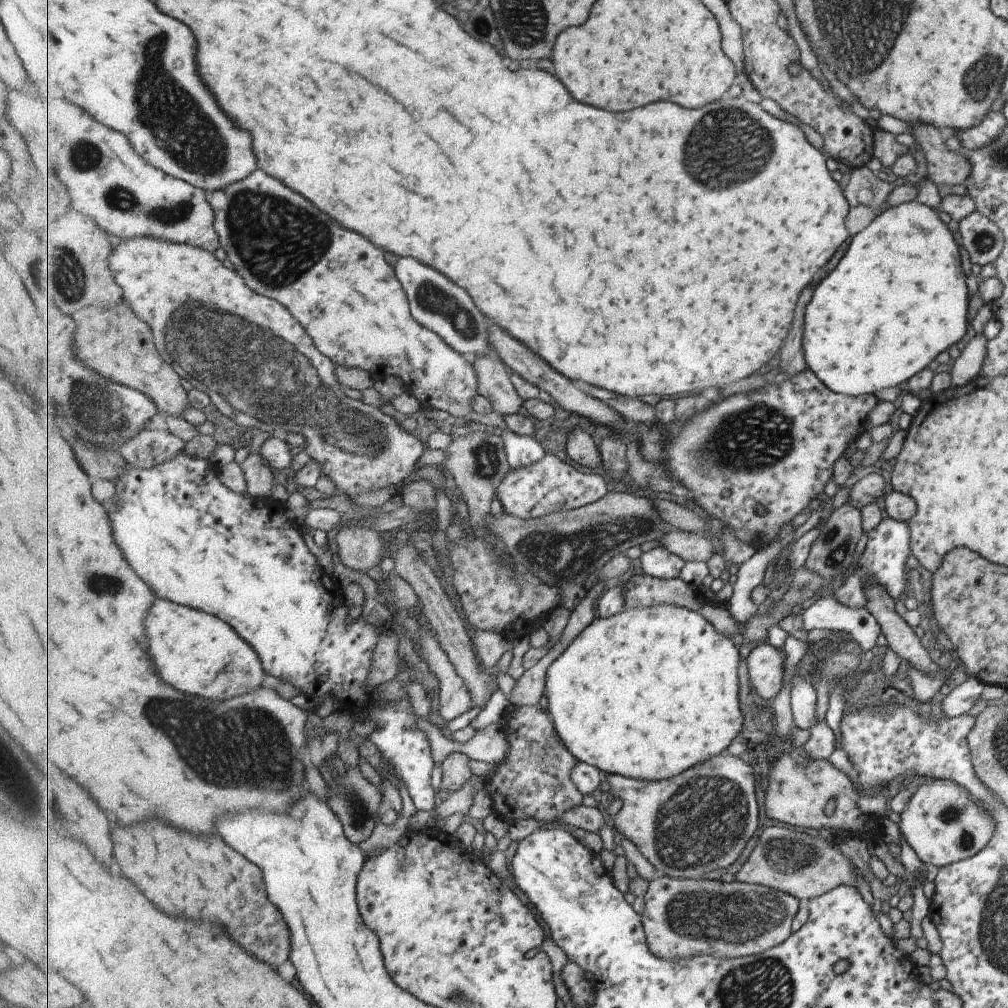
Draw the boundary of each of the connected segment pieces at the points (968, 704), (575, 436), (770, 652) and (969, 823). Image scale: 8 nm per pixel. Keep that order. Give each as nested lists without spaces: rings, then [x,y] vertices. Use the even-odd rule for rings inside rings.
[[[974,677],[945,692],[945,698],[940,703],[940,715],[944,717],[962,717],[968,715],[970,710],[980,702],[982,690],[986,685]]]
[[[586,430],[572,432],[566,452],[576,463],[583,464],[588,468],[600,468],[603,462],[600,445]]]
[[[770,642],[758,645],[748,658],[751,685],[768,701],[782,692],[786,678],[786,654],[775,648]]]
[[[950,780],[922,784],[900,814],[900,833],[924,865],[943,868],[975,856],[994,836],[994,820],[976,806],[966,788]]]

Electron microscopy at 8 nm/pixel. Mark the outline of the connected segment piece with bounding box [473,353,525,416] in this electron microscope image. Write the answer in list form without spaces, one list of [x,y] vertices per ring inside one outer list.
[[[496,354],[475,356],[473,367],[478,372],[481,394],[491,402],[493,409],[502,416],[525,414],[524,400],[512,381],[511,372]]]

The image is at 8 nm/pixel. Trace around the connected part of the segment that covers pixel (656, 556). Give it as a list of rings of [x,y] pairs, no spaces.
[[[663,545],[648,550],[641,556],[642,568],[645,573],[660,579],[678,579],[687,564],[684,558],[670,552]]]

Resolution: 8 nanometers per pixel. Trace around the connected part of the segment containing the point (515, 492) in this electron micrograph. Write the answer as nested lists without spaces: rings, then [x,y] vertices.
[[[547,454],[544,460],[532,466],[511,470],[500,484],[496,498],[501,500],[505,512],[530,520],[530,518],[543,518],[552,512],[575,510],[595,504],[609,495],[611,490],[613,487],[608,475],[579,472],[568,462],[564,462],[560,456]]]

